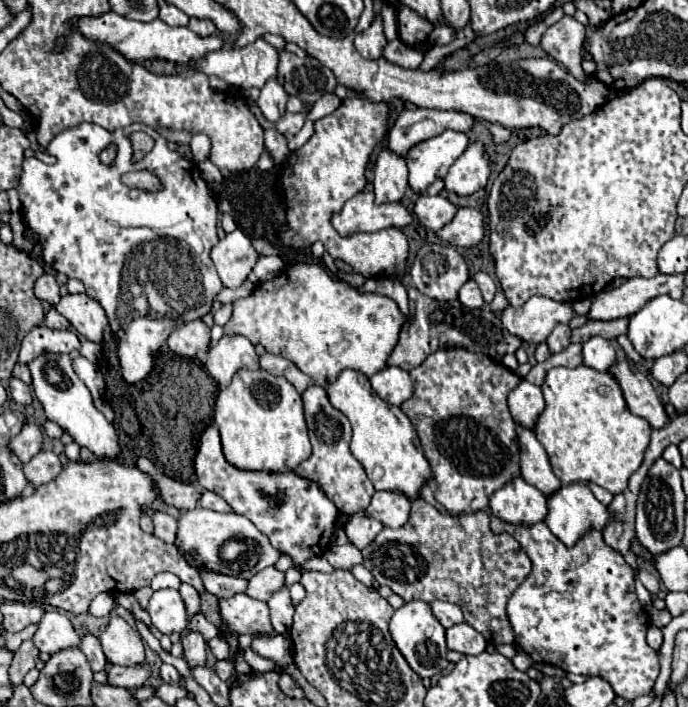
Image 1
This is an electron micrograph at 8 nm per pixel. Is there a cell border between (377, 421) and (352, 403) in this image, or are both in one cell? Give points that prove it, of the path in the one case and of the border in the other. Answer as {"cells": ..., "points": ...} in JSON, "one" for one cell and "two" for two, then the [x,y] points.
{"cells":"one","points":[[367,408]]}

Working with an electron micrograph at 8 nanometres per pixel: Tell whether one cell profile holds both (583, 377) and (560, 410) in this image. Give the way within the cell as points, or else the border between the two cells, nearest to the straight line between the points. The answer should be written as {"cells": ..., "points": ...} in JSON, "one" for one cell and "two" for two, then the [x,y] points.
{"cells":"one","points":[[570,392]]}

